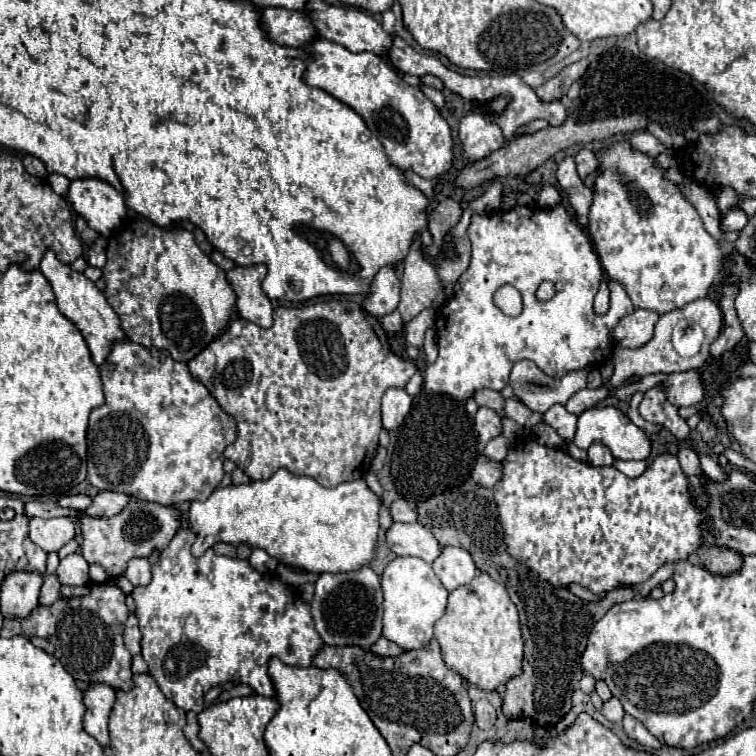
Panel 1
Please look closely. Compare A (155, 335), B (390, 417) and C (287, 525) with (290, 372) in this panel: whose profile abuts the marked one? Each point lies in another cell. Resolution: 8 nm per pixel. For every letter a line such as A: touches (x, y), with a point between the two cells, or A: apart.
A: touches (212, 339)
B: touches (380, 402)
C: touches (306, 475)

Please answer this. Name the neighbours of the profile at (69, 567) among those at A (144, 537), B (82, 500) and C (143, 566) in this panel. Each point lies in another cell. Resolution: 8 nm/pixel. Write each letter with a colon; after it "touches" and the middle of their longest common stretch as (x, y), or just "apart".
A: touches (84, 557)
B: apart
C: apart

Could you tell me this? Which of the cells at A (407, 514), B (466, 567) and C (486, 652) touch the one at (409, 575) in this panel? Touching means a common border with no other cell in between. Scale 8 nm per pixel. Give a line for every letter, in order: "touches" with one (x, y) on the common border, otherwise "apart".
A: apart
B: touches (439, 579)
C: touches (441, 616)

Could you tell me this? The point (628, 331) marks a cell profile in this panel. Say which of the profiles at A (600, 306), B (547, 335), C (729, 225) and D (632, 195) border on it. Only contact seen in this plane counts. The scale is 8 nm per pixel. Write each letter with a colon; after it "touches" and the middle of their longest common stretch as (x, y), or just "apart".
A: apart
B: touches (617, 324)
C: apart
D: touches (648, 309)

